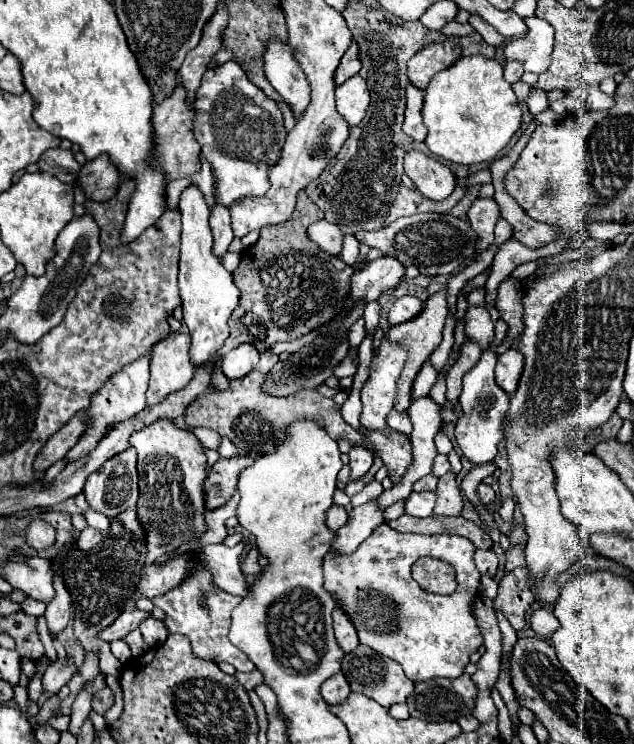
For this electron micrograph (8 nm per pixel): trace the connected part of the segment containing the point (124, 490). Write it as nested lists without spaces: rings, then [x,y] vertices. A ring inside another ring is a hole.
[[[127,448],[125,452],[109,458],[97,472],[93,472],[83,488],[83,494],[89,502],[89,508],[95,512],[105,514],[107,518],[115,518],[117,514],[121,514],[127,508],[135,508],[137,506],[137,498],[139,498],[139,486],[137,486],[137,454],[133,448]]]

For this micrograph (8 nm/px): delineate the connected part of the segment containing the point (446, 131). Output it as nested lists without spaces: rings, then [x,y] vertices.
[[[481,54],[463,56],[449,70],[435,74],[425,88],[421,112],[429,128],[427,148],[435,156],[467,166],[491,162],[521,124],[521,108],[511,84],[503,78],[501,62]]]

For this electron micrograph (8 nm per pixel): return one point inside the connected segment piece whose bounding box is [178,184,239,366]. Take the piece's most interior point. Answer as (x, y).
(208, 294)

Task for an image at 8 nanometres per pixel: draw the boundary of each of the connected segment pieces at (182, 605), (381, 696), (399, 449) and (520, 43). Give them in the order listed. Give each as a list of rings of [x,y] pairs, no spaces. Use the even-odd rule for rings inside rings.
[[[203,566],[201,570],[197,570],[197,574],[193,574],[193,578],[189,578],[189,582],[181,582],[177,590],[169,590],[169,594],[161,594],[161,598],[153,600],[153,604],[165,612],[163,622],[167,630],[189,636],[195,656],[211,662],[229,662],[241,672],[251,672],[255,668],[253,662],[249,662],[247,654],[237,650],[237,646],[233,646],[227,636],[231,612],[239,602],[241,596],[225,594],[225,590],[213,586],[213,576]]]
[[[357,646],[357,650],[353,650],[351,654],[343,656],[343,660],[341,660],[341,672],[345,674],[345,678],[347,678],[349,686],[351,686],[351,692],[361,692],[367,698],[377,700],[385,708],[393,706],[393,704],[405,704],[407,696],[415,688],[413,680],[409,680],[405,676],[403,668],[395,660],[377,654],[369,646]]]
[[[387,428],[385,432],[369,432],[369,430],[365,430],[367,434],[369,434],[369,440],[375,444],[375,450],[381,454],[381,458],[383,458],[383,464],[389,468],[389,478],[397,484],[397,482],[401,482],[401,476],[405,476],[405,470],[413,464],[413,454],[411,454],[411,440],[409,440],[409,436],[405,436],[405,434],[399,434],[397,430],[395,430],[395,438],[393,438],[393,430],[391,428]]]
[[[525,18],[527,34],[505,46],[507,60],[519,60],[527,72],[541,74],[551,62],[553,28],[543,18]]]

